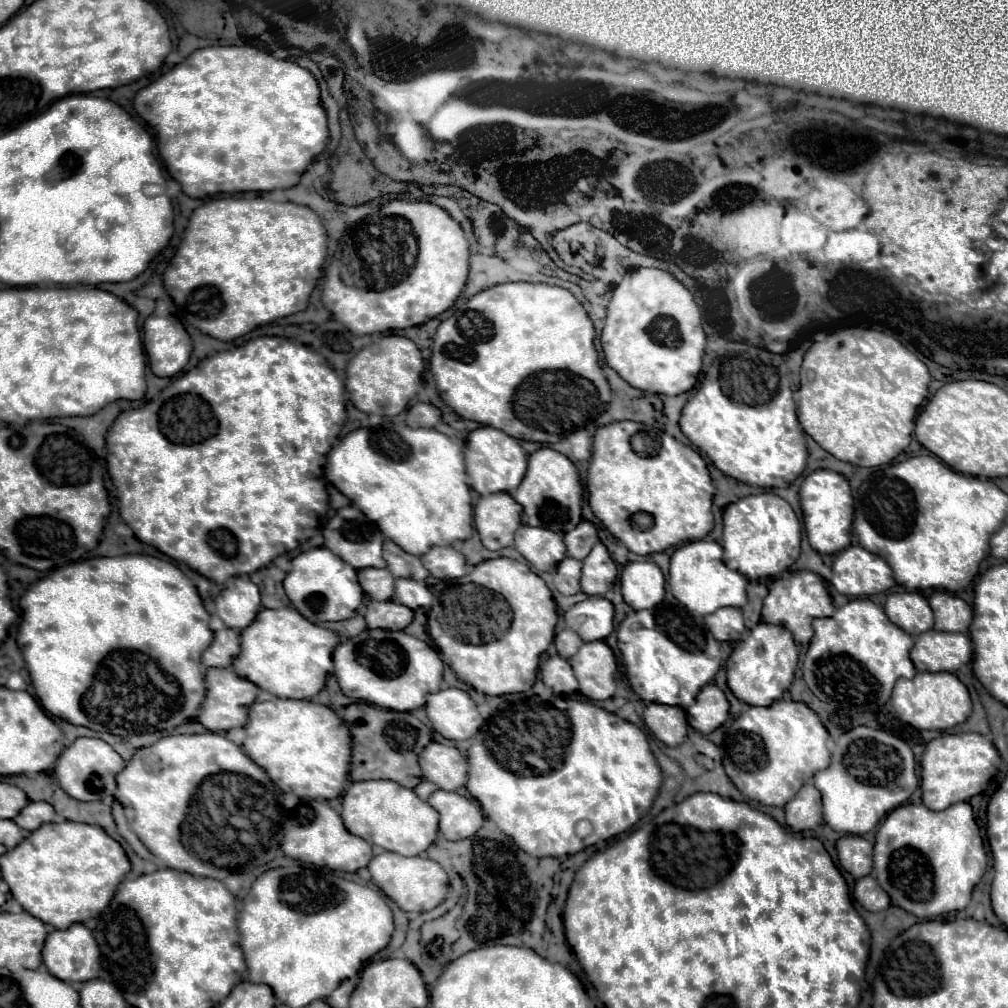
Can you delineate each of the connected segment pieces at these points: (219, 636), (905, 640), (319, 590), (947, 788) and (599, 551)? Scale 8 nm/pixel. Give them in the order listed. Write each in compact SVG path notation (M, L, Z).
M221 629L215 631L211 647L203 651L201 663L205 667L231 667L237 655L239 655L239 633L233 629Z
M851 599L839 607L835 615L813 619L813 631L815 635L803 661L803 679L809 689L831 707L875 711L889 701L899 677L913 679L917 673L909 659L909 649L913 647L911 635L895 627L883 607L869 599Z
M317 547L297 555L291 565L293 567L283 581L283 587L295 609L305 619L311 623L325 623L355 617L355 611L363 601L363 589L359 587L357 571L349 563L343 563L343 559L339 559L327 547Z
M979 733L941 735L929 741L921 759L923 805L931 811L943 811L957 801L967 801L973 795L979 795L997 773L999 763L1001 759L995 745Z
M597 543L591 553L583 559L583 575L581 575L581 591L587 597L603 597L615 583L617 567L609 557L603 543Z

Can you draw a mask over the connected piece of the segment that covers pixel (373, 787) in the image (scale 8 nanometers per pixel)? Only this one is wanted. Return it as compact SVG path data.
M357 781L357 783L351 783L351 787L343 795L341 819L347 827L347 831L351 831L353 835L367 839L367 843L371 843L371 845L379 845L387 851L399 853L403 857L415 857L415 855L425 853L427 847L435 841L437 827L439 827L439 813L427 801L419 799L415 795L415 791L411 791L407 787L399 787L399 783L395 783L395 781Z

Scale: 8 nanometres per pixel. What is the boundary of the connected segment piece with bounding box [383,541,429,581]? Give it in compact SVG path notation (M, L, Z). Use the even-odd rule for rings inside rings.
M391 541L383 543L383 559L387 561L387 569L395 577L409 577L415 581L423 581L429 575L419 557L405 553L401 547L397 547Z

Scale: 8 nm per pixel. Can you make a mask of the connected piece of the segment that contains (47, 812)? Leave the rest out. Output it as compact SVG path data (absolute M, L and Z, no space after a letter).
M29 803L13 821L23 827L25 831L35 831L37 827L41 827L43 823L51 823L55 815L53 805L49 803Z

